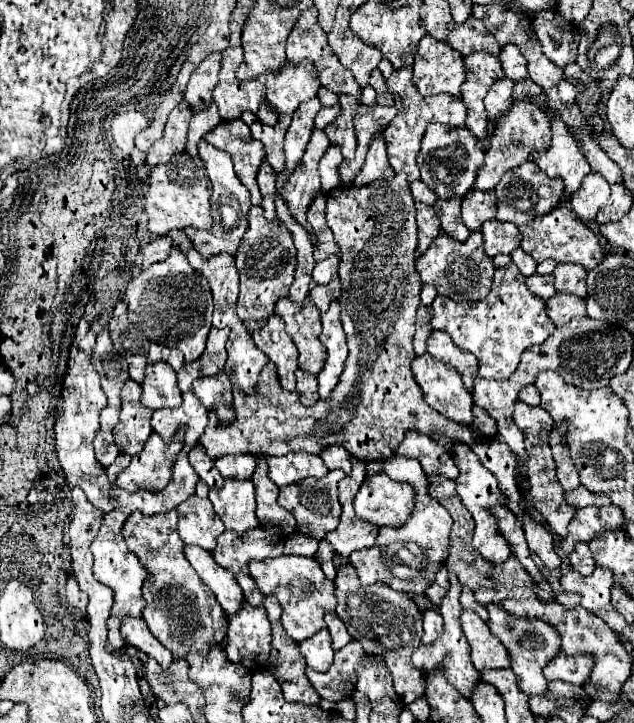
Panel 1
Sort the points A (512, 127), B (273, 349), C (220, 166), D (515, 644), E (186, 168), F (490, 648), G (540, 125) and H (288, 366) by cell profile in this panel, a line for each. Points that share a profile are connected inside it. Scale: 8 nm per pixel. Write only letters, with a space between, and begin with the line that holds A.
A G
B H
C
D
E
F

